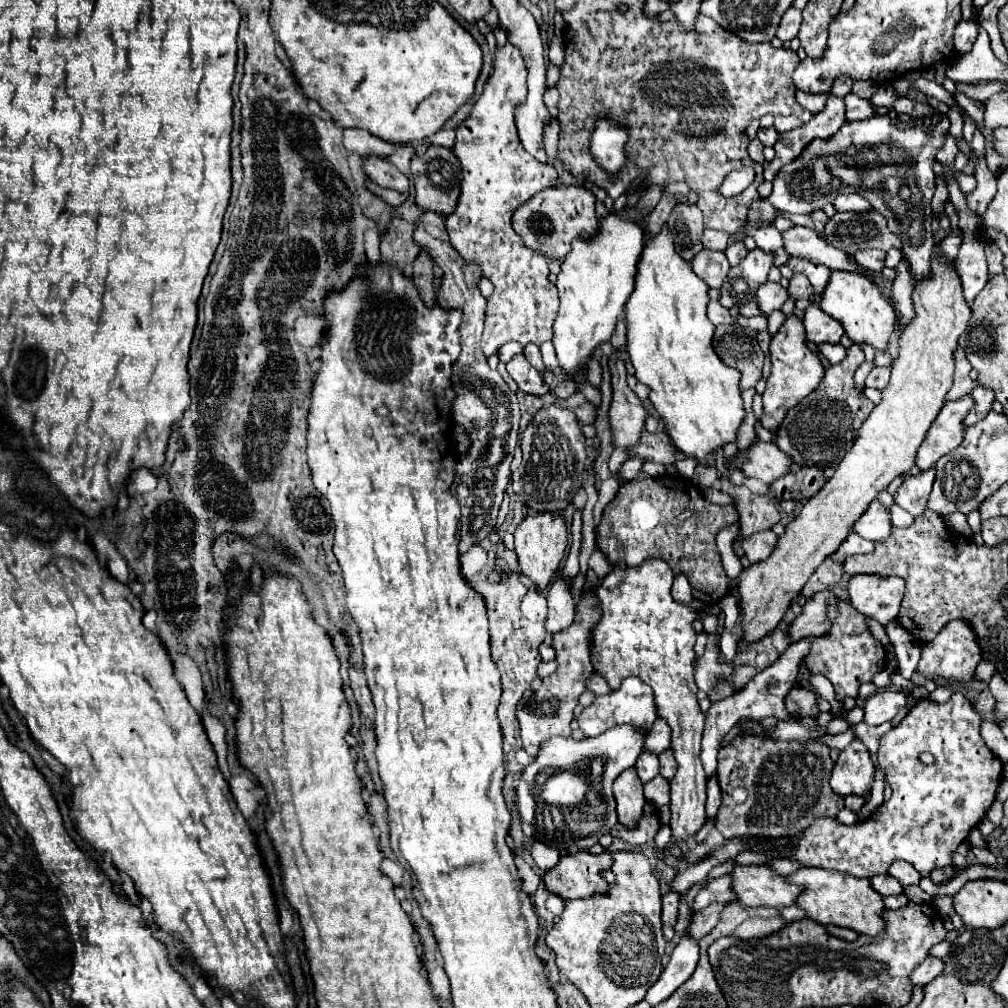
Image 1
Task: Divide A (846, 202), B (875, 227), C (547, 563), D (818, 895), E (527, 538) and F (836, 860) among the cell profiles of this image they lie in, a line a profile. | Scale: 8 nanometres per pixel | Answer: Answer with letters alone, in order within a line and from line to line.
A
B
C E
D
F

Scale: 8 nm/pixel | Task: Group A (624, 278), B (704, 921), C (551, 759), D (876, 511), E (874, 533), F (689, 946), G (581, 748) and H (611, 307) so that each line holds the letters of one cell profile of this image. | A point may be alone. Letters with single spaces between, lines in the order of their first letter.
A H
B
C G
D E
F

